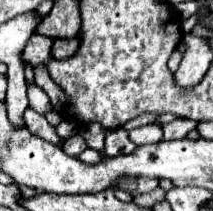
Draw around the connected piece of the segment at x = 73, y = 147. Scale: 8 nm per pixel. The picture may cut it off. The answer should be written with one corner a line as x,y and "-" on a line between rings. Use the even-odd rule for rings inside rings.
75,134
75,136
67,138
61,148
63,148
65,154
69,154
69,156
79,156
79,154
87,148
87,144
85,144
85,140
83,140
81,134

